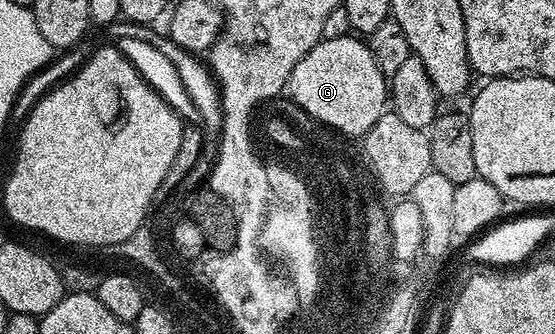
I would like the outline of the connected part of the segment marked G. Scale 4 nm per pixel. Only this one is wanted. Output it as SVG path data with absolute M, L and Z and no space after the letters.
M352 34L322 39L295 65L287 95L311 118L334 132L364 136L387 107L387 77L375 65L368 46Z

